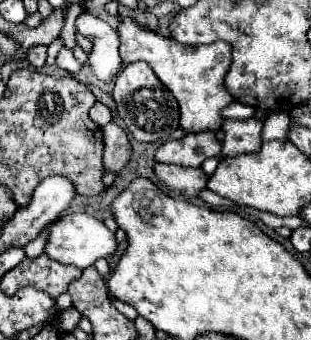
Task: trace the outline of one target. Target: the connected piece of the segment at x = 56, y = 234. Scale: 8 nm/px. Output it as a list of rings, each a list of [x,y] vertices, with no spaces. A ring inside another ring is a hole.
[[[65,214],[51,224],[51,236],[45,252],[61,264],[71,264],[79,270],[85,270],[87,266],[93,266],[99,258],[113,256],[117,252],[117,240],[115,234],[97,218],[91,218],[87,214]]]

